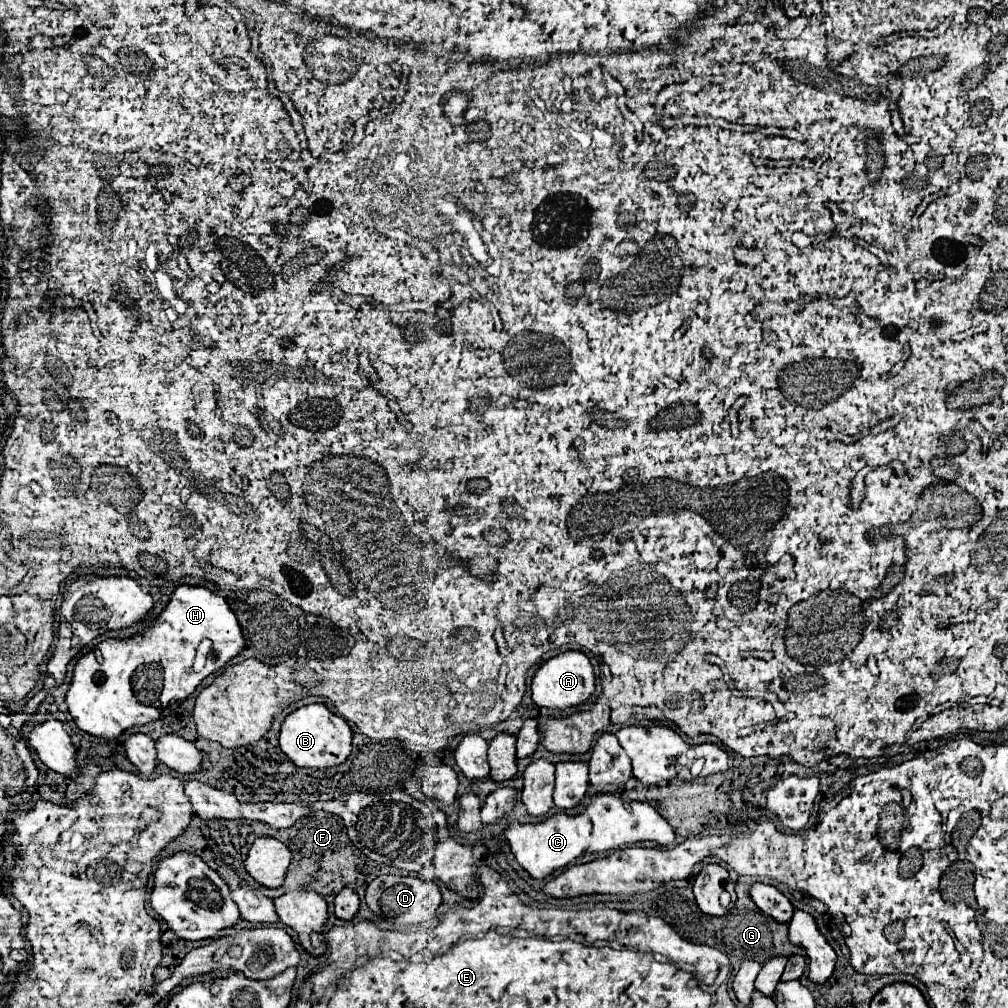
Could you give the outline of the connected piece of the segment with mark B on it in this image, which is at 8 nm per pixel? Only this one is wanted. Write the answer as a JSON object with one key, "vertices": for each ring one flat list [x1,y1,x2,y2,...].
{"vertices":[[308,704,290,712,280,726,282,752,302,768,328,768,342,764,352,750,352,730,340,716,332,714,326,704]]}

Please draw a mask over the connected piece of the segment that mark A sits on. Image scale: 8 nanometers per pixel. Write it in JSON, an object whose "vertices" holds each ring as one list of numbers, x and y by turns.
{"vertices":[[566,650,558,656,552,656,550,660,542,662,540,668,534,672,532,678,532,700,538,706,548,706,548,708,570,708,586,702,590,694,594,692,594,672,588,656,578,650]]}

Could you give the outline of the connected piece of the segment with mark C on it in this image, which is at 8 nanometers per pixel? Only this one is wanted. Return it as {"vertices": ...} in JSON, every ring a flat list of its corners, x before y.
{"vertices":[[596,794,590,798,590,804,582,814,570,816,558,812,542,822,534,824,520,824,512,822,504,830,510,848,524,870,536,880,552,874,552,870,564,868,574,858,582,856,584,852,608,852,616,848,624,848,636,842,652,840,658,846,668,846,676,840,672,826,656,812,656,808,648,802,630,802,612,796,612,794]]}

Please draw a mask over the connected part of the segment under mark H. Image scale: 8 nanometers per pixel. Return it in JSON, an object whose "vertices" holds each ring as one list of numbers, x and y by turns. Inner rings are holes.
{"vertices":[[180,584,170,594,170,600,164,606,164,610,152,620,152,626,148,626,140,634,134,634,132,638,106,638,94,650,80,656,80,660,74,666,72,682,66,694,68,712,80,730,100,738,118,738,126,728,146,724,160,716,170,714,172,700,178,702,188,698,208,674,220,670,242,648,244,648,242,630,226,600,204,586],[202,640,210,640,212,646,206,654,206,664,194,666,196,652]]}

